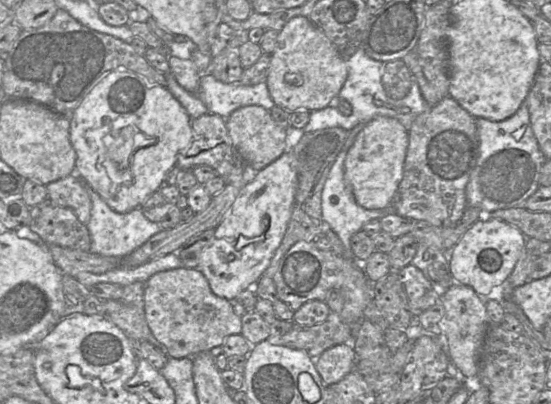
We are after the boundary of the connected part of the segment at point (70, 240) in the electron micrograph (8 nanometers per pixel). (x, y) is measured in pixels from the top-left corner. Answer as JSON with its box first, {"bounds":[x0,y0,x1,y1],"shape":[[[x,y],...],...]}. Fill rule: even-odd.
{"bounds":[29,198,91,251],"shape":[[[47,198],[42,203],[31,207],[30,215],[29,229],[36,233],[42,242],[83,251],[90,249],[91,239],[87,227],[79,221],[71,209],[57,206]]]}

